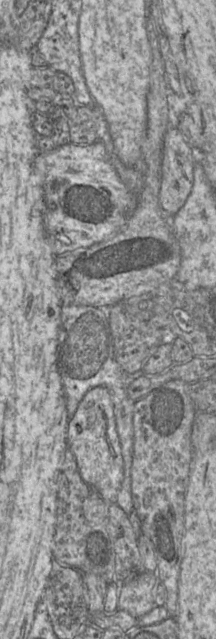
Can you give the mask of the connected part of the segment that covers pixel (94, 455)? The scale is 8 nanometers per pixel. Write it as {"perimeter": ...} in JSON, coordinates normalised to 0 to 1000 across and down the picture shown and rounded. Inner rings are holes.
{"perimeter":[[[435,606],[398,613],[315,660],[310,696],[347,714],[375,748],[500,789],[537,787],[574,734],[528,637],[500,609]]]}

